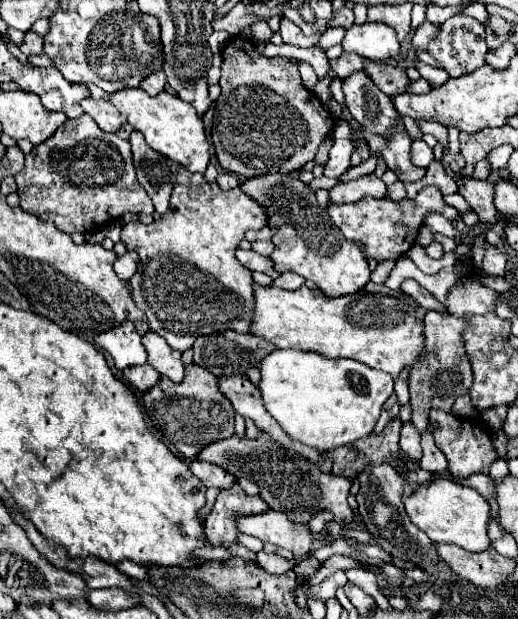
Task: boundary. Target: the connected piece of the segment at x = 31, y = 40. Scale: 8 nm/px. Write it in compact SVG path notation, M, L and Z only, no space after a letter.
M27 31L25 37L23 37L21 51L25 55L41 55L43 53L43 37L37 35L37 33L33 33L33 31Z

